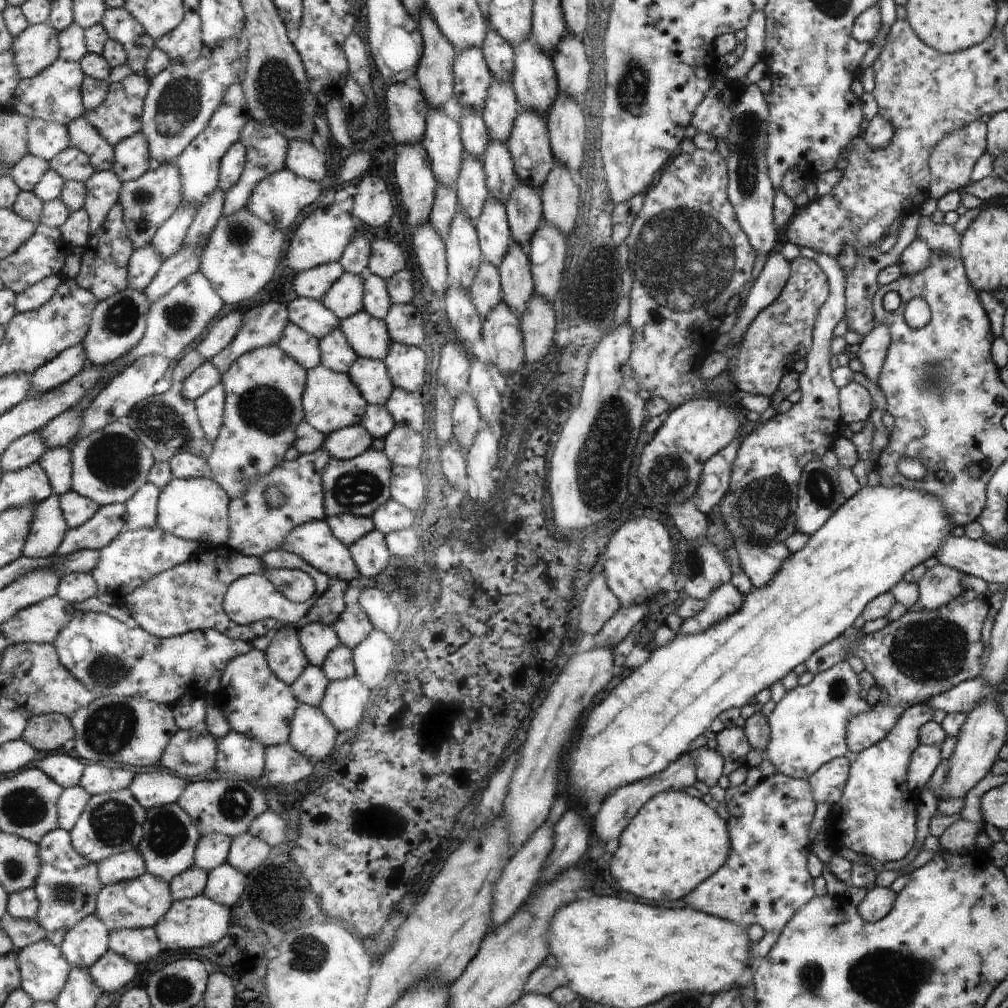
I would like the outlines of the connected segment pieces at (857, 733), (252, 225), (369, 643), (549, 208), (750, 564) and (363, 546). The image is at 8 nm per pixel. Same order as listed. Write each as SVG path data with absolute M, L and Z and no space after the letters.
M963 595L950 604L936 610L924 610L914 605L906 613L894 622L890 622L881 631L865 635L864 640L854 648L853 656L858 656L864 662L868 671L883 692L886 692L886 700L878 700L870 707L870 712L860 712L848 720L846 726L846 746L852 752L860 751L878 744L892 727L905 708L913 704L929 703L935 696L949 691L957 684L978 677L980 670L980 658L984 652L984 646L980 642L980 630L988 616L988 602L975 598L972 602L964 602Z
M246 208L232 216L223 214L201 258L201 271L213 281L214 288L228 304L237 305L258 294L272 280L283 255L284 235L282 229L266 224Z
M374 629L364 643L353 648L353 663L356 665L356 675L366 688L378 686L390 672L392 666L392 640L385 632Z
M556 160L540 195L544 203L545 222L568 236L576 224L579 203L579 190L573 173Z
M736 538L732 555L740 559L742 572L750 578L755 588L766 588L774 580L774 576L782 570L782 564L790 558L791 552L784 543L770 544L768 548L746 544L744 540Z
M377 528L348 547L352 550L353 560L360 570L360 575L365 578L380 575L392 558L385 533L381 533Z

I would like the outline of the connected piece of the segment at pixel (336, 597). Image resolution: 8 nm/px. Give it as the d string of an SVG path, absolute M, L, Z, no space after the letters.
M340 579L334 584L328 585L328 590L314 599L312 608L306 614L306 620L308 622L323 622L332 626L346 608L344 593L348 587L349 583Z

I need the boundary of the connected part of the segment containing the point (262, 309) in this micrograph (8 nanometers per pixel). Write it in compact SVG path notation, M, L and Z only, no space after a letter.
M278 302L260 304L244 311L234 342L211 360L212 364L216 364L223 375L226 374L234 362L247 352L277 345L288 324L289 310Z

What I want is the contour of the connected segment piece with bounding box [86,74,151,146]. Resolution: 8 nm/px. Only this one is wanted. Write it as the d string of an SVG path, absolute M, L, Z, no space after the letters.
M134 74L122 82L111 83L108 100L100 108L92 112L88 111L86 116L112 146L118 146L125 139L132 138L143 131L146 96L148 96L150 87L151 79L146 74Z

